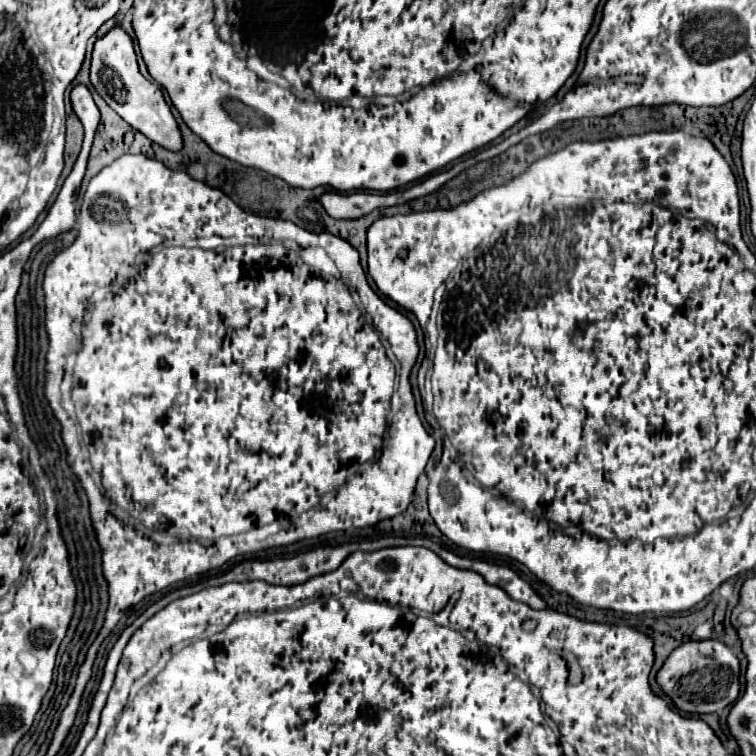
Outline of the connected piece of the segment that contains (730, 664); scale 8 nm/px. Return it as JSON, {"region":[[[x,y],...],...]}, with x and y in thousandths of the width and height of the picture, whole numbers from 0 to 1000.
{"region":[[[950,847],[905,849],[878,876],[876,886],[870,889],[870,905],[905,942],[915,944],[955,942],[979,921],[979,873],[971,868],[966,857],[960,857]]]}

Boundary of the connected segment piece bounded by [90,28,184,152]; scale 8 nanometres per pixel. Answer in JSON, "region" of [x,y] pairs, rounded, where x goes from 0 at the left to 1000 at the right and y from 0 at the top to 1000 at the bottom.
{"region":[[[151,37],[138,50],[127,53],[124,71],[122,71],[122,87],[119,87],[119,106],[122,106],[122,114],[127,116],[127,122],[140,132],[140,138],[156,153],[161,153],[175,169],[188,175],[196,185],[201,185],[209,193],[228,198],[228,201],[238,201],[243,196],[243,183],[241,183],[238,167],[230,159],[230,153],[217,132],[214,119],[209,116],[209,111],[193,106],[185,98],[175,50],[161,37]]]}

